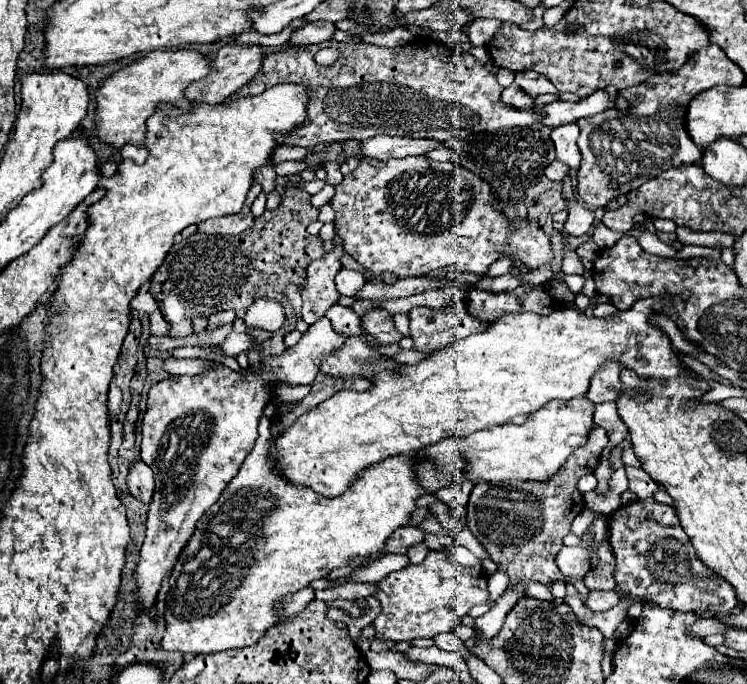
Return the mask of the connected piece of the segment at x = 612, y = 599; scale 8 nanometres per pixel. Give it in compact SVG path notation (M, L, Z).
M592 590L588 596L586 606L594 612L604 612L620 602L620 596L616 590Z

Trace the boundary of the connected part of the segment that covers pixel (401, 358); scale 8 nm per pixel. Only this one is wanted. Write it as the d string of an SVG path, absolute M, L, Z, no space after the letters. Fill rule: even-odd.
M400 350L400 352L396 352L396 354L392 356L392 360L400 362L400 364L416 364L416 362L422 360L422 358L426 358L426 354L418 352L418 350Z

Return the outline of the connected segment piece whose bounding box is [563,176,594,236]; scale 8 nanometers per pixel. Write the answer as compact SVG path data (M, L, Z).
M570 176L563 180L563 196L569 201L568 220L564 222L564 232L570 236L584 236L594 224L594 212L578 204Z

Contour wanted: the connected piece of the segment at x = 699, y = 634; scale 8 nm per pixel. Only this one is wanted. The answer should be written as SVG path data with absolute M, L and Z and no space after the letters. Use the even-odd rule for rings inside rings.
M700 618L698 624L694 624L694 626L688 630L688 634L690 634L690 636L696 636L696 638L704 638L704 636L710 636L710 634L716 634L716 632L722 634L726 628L728 628L728 626L712 620L712 618Z

